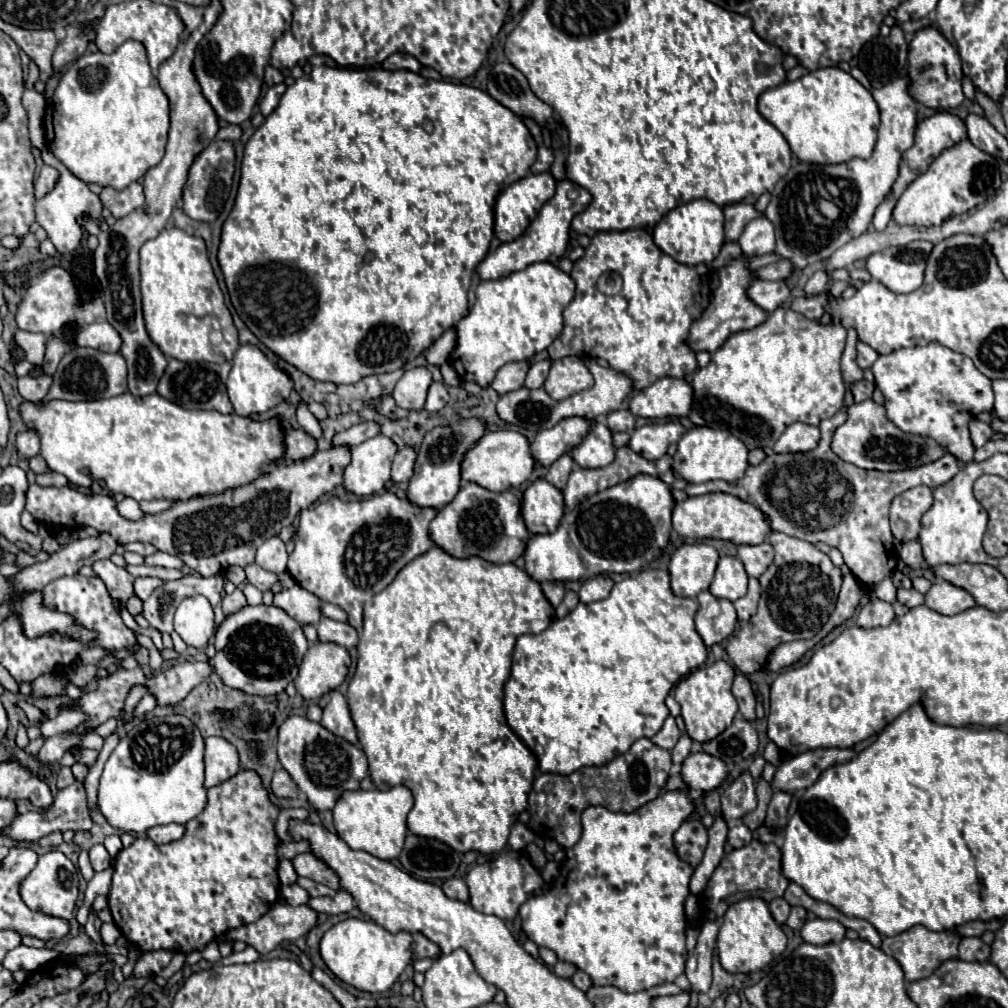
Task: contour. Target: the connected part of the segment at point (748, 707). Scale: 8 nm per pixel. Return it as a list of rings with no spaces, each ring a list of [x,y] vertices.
[[[738,674],[738,676],[734,678],[732,694],[734,694],[734,698],[738,700],[740,714],[742,714],[748,722],[754,722],[754,720],[756,720],[756,714],[754,714],[756,698],[754,698],[754,692],[752,692],[752,684],[750,684],[750,680],[748,680],[744,674]]]

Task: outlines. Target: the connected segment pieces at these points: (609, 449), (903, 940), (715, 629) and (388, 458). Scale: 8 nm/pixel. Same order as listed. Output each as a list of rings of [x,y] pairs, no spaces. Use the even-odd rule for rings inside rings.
[[[596,422],[590,432],[582,438],[578,446],[570,452],[572,460],[580,468],[602,468],[614,460],[614,446],[612,446],[612,432],[606,424]]]
[[[916,926],[916,928],[910,928],[908,932],[900,932],[900,936],[882,938],[882,950],[888,956],[898,960],[898,964],[904,970],[906,982],[914,982],[914,980],[928,978],[944,960],[958,958],[960,940],[962,940],[962,936],[958,936],[954,932],[932,932],[924,926]]]
[[[708,590],[698,594],[698,604],[700,604],[700,610],[696,612],[696,632],[700,634],[700,638],[704,640],[706,646],[720,644],[736,628],[736,620],[738,618],[736,618],[734,604],[728,602],[728,600],[718,600]],[[712,604],[718,606],[718,614],[716,616],[712,616],[708,612]]]
[[[378,434],[350,450],[350,464],[344,468],[342,486],[348,494],[366,498],[384,490],[384,484],[390,480],[392,458],[396,454],[396,444]]]

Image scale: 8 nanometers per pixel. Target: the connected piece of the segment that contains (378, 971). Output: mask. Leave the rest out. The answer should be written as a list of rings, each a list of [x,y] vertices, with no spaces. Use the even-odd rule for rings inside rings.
[[[348,918],[332,926],[320,940],[320,956],[324,964],[342,982],[370,992],[386,992],[402,974],[402,970],[412,962],[412,936],[408,932],[392,934],[372,920]]]

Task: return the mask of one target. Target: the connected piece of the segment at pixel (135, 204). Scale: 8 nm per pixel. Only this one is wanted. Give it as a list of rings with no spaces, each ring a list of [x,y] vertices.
[[[132,182],[124,190],[116,190],[116,188],[106,186],[100,192],[100,202],[104,204],[104,208],[108,208],[112,212],[114,218],[124,218],[132,210],[136,210],[144,204],[142,186],[138,182]]]

